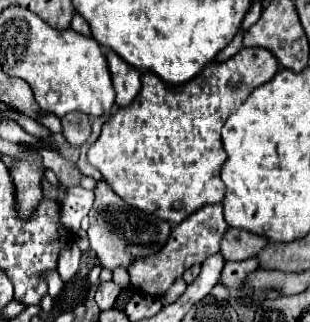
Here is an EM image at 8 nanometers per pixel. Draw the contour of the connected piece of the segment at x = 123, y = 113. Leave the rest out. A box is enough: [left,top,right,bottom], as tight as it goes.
[89,47,279,225]

